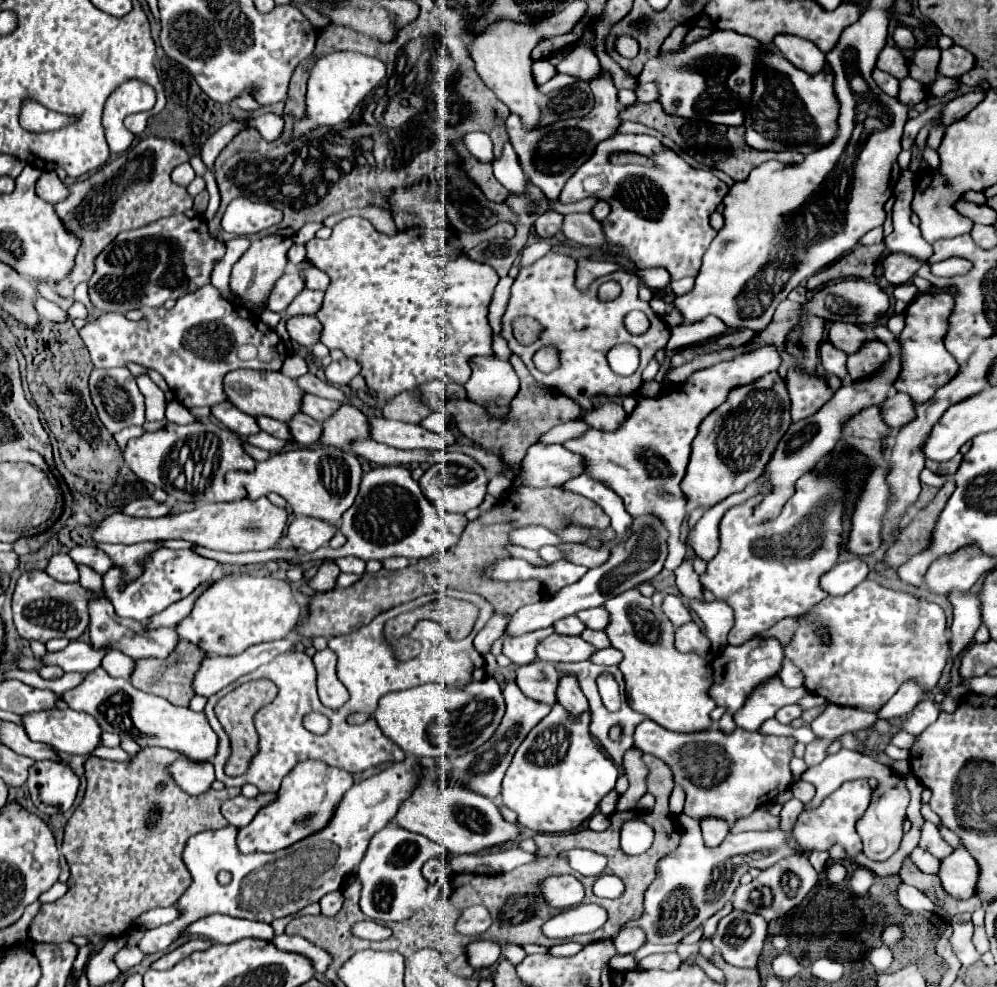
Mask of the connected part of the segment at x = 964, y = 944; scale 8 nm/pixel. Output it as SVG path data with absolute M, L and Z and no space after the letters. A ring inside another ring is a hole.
M956 914L952 918L952 948L954 948L954 954L958 956L958 960L962 962L964 968L968 968L970 964L978 962L980 960L980 954L976 952L974 944L972 944L972 934L974 934L974 924L970 920L970 914Z

